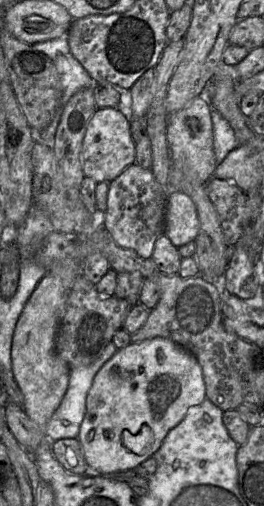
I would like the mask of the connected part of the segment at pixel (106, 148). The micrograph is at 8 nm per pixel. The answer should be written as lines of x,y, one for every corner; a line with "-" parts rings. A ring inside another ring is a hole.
117,108
96,109
88,122
81,148
82,171
96,183
111,182
135,163
135,142
130,123

